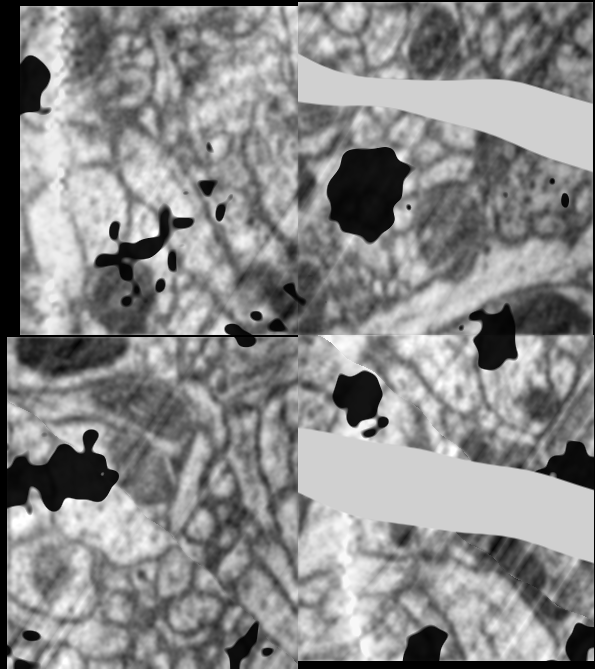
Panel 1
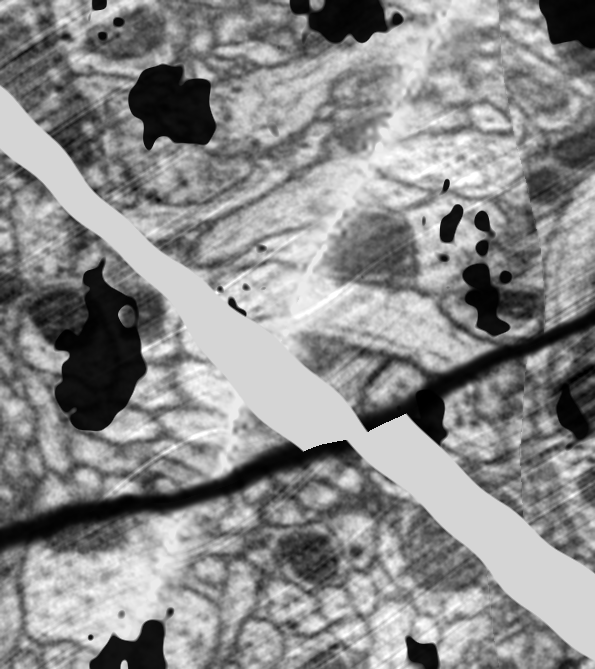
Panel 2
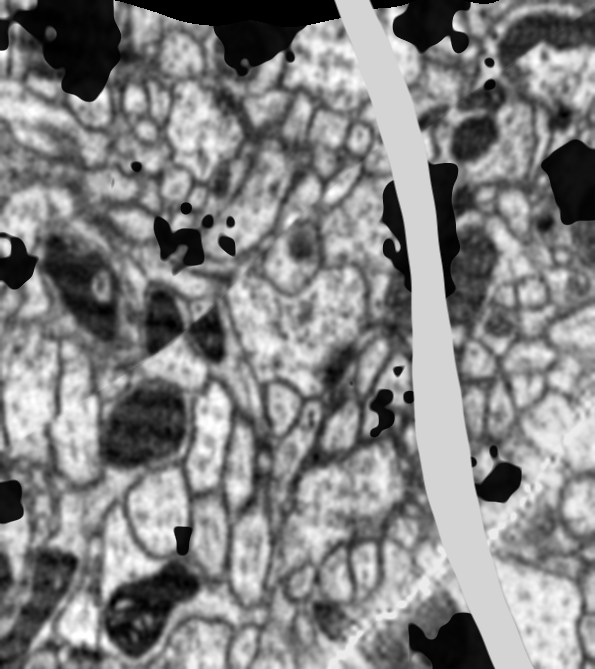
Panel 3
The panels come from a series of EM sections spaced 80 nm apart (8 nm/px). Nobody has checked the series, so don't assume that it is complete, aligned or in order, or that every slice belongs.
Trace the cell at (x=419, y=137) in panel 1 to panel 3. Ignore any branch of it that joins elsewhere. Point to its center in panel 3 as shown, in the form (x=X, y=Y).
(x=532, y=355)

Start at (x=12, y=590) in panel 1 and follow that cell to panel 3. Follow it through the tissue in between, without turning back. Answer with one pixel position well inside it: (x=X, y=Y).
(x=583, y=507)

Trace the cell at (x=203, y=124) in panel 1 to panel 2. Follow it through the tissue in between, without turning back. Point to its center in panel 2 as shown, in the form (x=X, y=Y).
(x=170, y=171)

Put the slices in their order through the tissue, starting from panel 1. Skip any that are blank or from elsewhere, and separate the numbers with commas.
1, 2, 3

